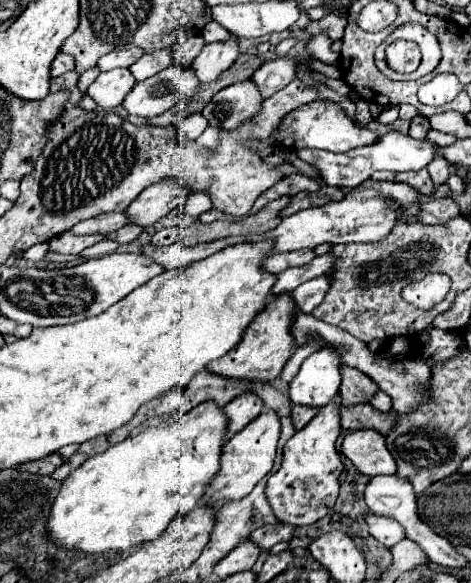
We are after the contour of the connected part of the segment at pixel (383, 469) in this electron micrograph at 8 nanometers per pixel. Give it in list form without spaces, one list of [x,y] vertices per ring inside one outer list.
[[[374,429],[348,433],[342,441],[342,455],[350,459],[362,475],[376,477],[396,473],[396,463],[386,447],[386,439]]]

